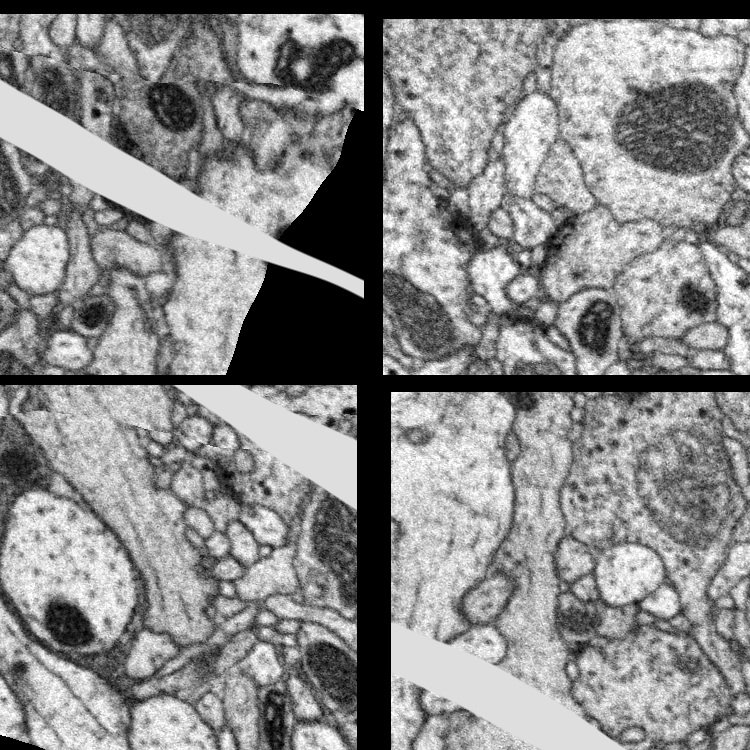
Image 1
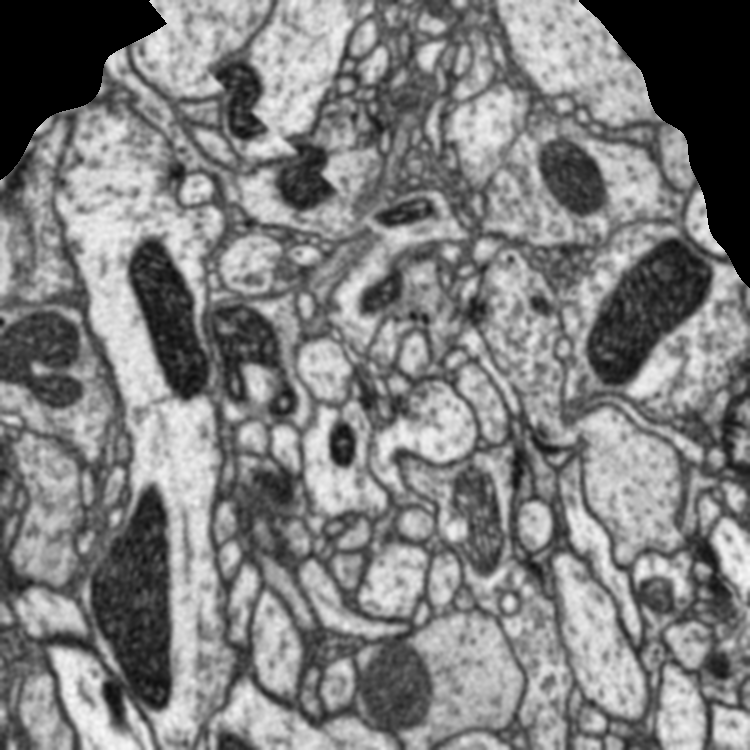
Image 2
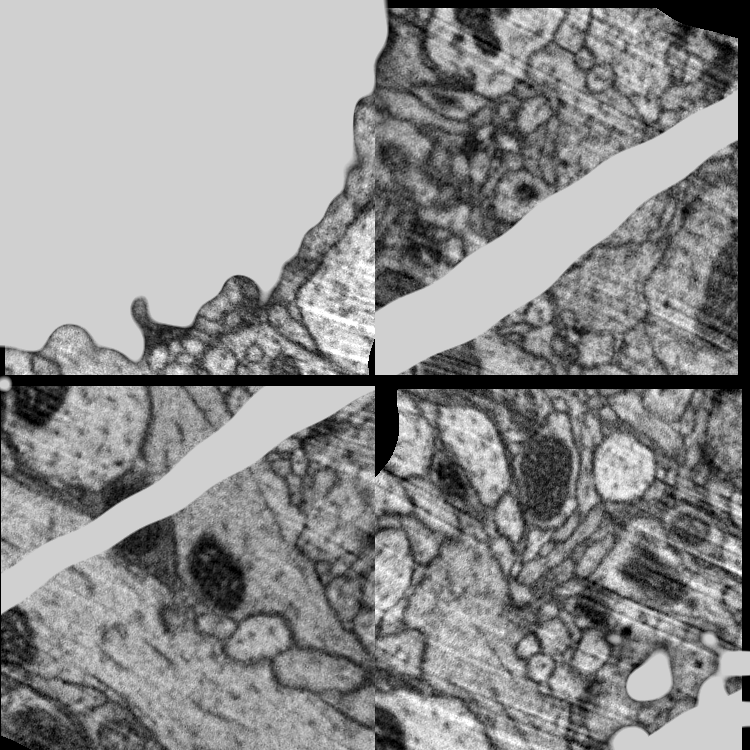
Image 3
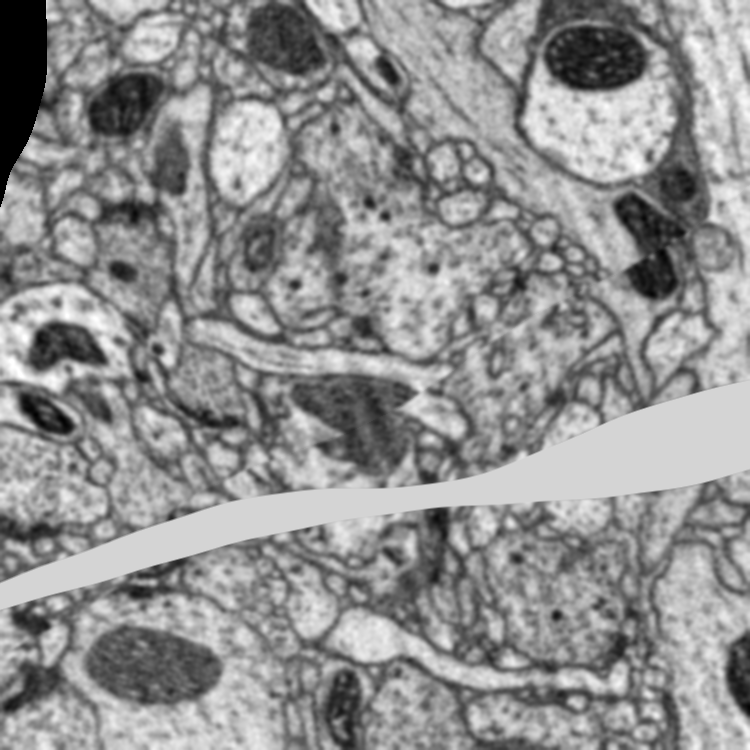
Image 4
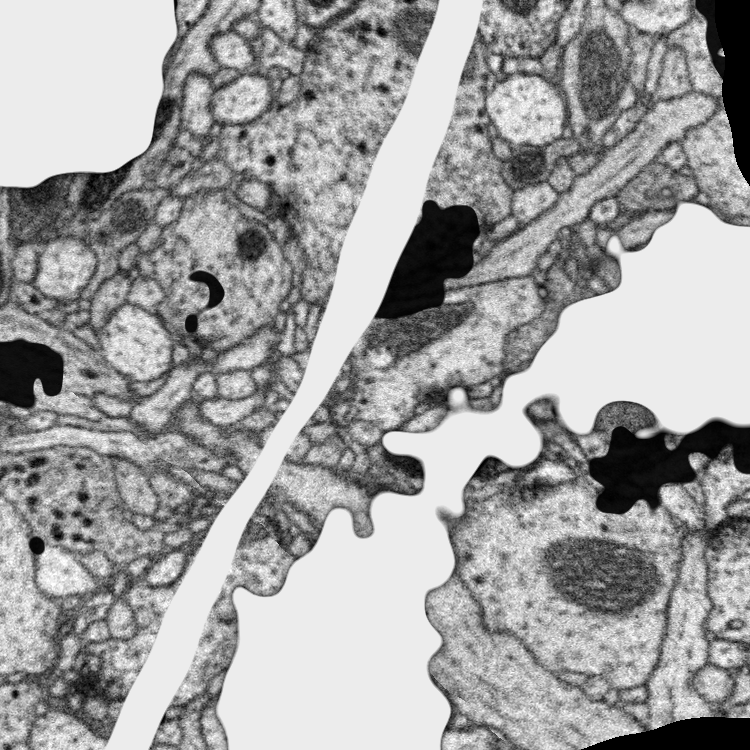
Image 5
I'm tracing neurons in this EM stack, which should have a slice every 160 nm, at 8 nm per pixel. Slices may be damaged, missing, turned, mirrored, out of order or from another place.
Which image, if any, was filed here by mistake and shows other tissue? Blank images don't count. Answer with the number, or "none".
2

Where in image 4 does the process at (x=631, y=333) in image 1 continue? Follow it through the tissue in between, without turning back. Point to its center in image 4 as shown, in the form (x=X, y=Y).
(x=140, y=494)

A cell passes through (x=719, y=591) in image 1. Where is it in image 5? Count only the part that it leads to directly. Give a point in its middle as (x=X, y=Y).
(x=237, y=385)

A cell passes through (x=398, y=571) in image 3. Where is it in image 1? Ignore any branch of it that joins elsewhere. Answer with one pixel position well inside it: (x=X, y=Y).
(x=165, y=732)

